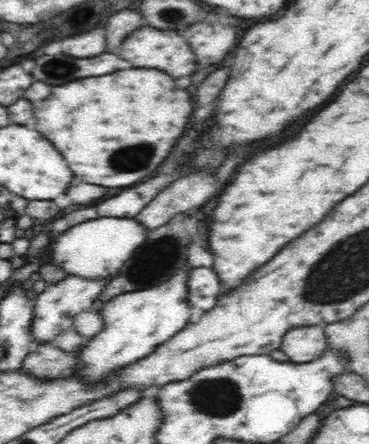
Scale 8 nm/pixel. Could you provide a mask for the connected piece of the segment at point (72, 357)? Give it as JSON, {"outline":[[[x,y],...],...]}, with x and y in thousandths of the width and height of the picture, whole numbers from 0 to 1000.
{"outline":[[[141,770],[117,773],[92,779],[92,788],[70,802],[54,831],[92,851],[146,856],[157,847],[173,847],[173,838],[206,820],[206,802],[217,802],[217,791],[179,795],[141,782]]]}

